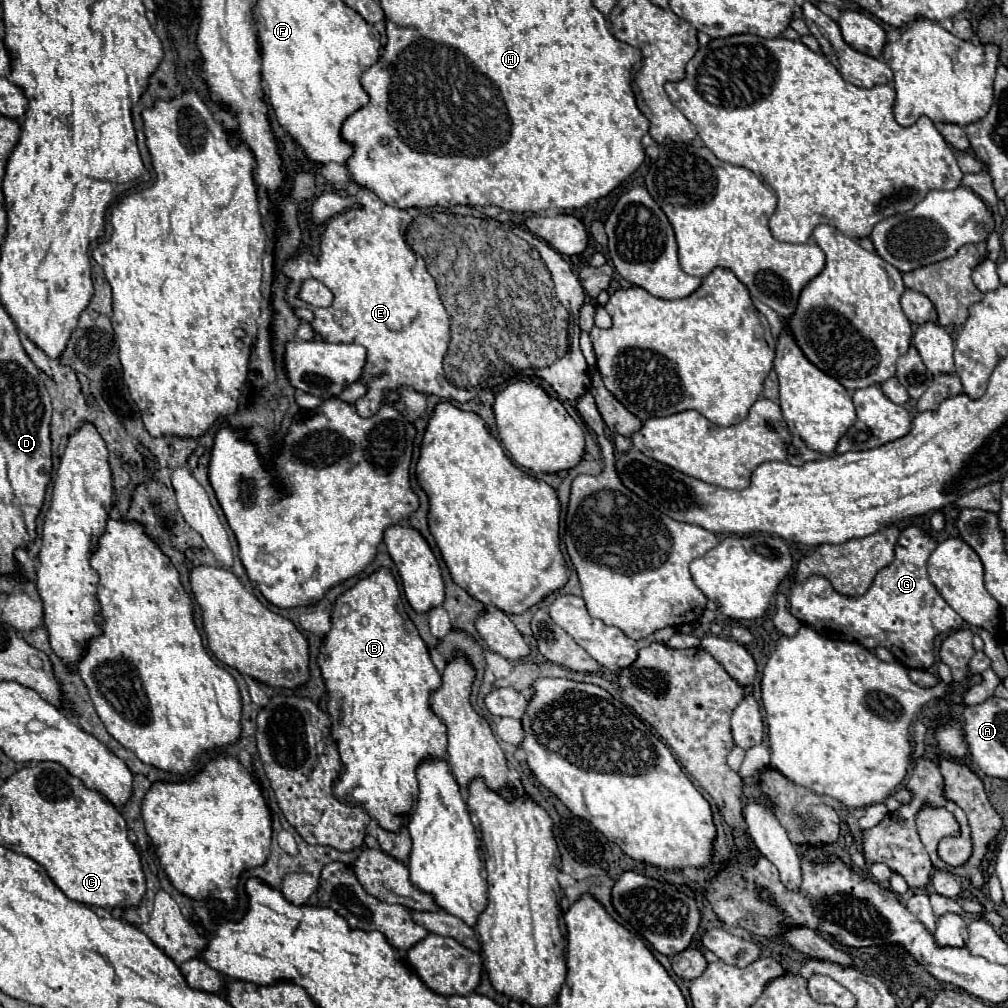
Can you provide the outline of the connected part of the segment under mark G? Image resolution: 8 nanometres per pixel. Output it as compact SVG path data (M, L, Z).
M908 525L898 537L894 561L878 571L862 597L838 595L830 583L820 583L820 577L814 575L800 585L792 585L790 613L826 639L852 641L870 651L882 645L904 667L930 669L934 663L934 637L950 629L960 629L964 623L928 577L926 563L936 545L932 535Z

